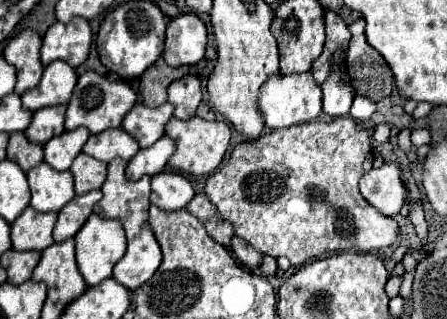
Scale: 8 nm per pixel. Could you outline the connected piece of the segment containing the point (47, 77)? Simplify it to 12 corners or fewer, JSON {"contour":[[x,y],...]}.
{"contour":[[64,61],[44,67],[42,81],[20,95],[38,111],[68,103],[78,79]]}

